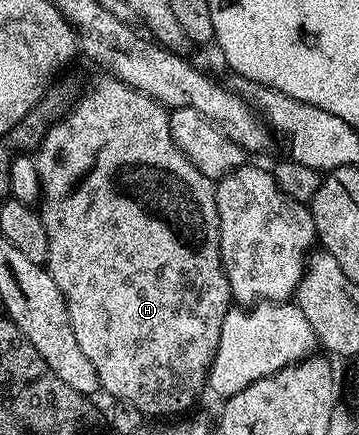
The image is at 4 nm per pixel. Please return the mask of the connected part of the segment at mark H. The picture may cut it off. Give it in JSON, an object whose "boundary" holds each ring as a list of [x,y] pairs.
{"boundary":[[[99,74],[92,82],[91,89],[78,100],[79,97],[70,105],[66,114],[58,117],[48,127],[33,156],[41,193],[37,211],[47,235],[45,267],[53,282],[57,282],[57,290],[61,290],[65,298],[65,306],[69,310],[69,326],[73,326],[73,338],[77,338],[77,346],[81,346],[85,358],[93,362],[100,389],[104,393],[107,391],[112,396],[112,401],[129,402],[137,406],[137,410],[141,410],[144,417],[175,418],[180,414],[190,413],[190,408],[198,402],[203,388],[205,392],[208,387],[207,375],[211,373],[211,359],[215,356],[221,338],[221,322],[225,322],[225,314],[233,307],[229,278],[225,274],[221,258],[216,181],[201,174],[201,170],[197,170],[197,166],[189,162],[177,142],[173,142],[173,134],[167,121],[168,109],[149,98],[149,94],[133,90],[133,86],[121,82],[116,76]]]}

